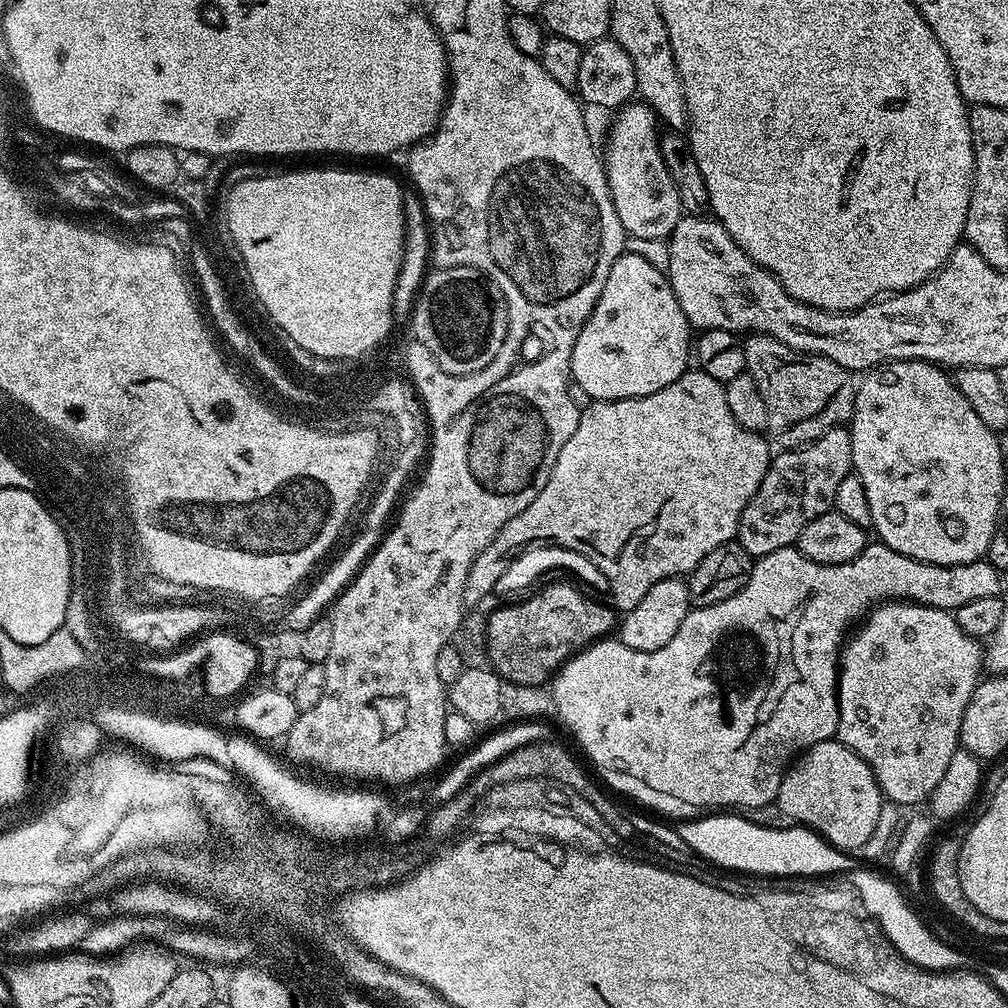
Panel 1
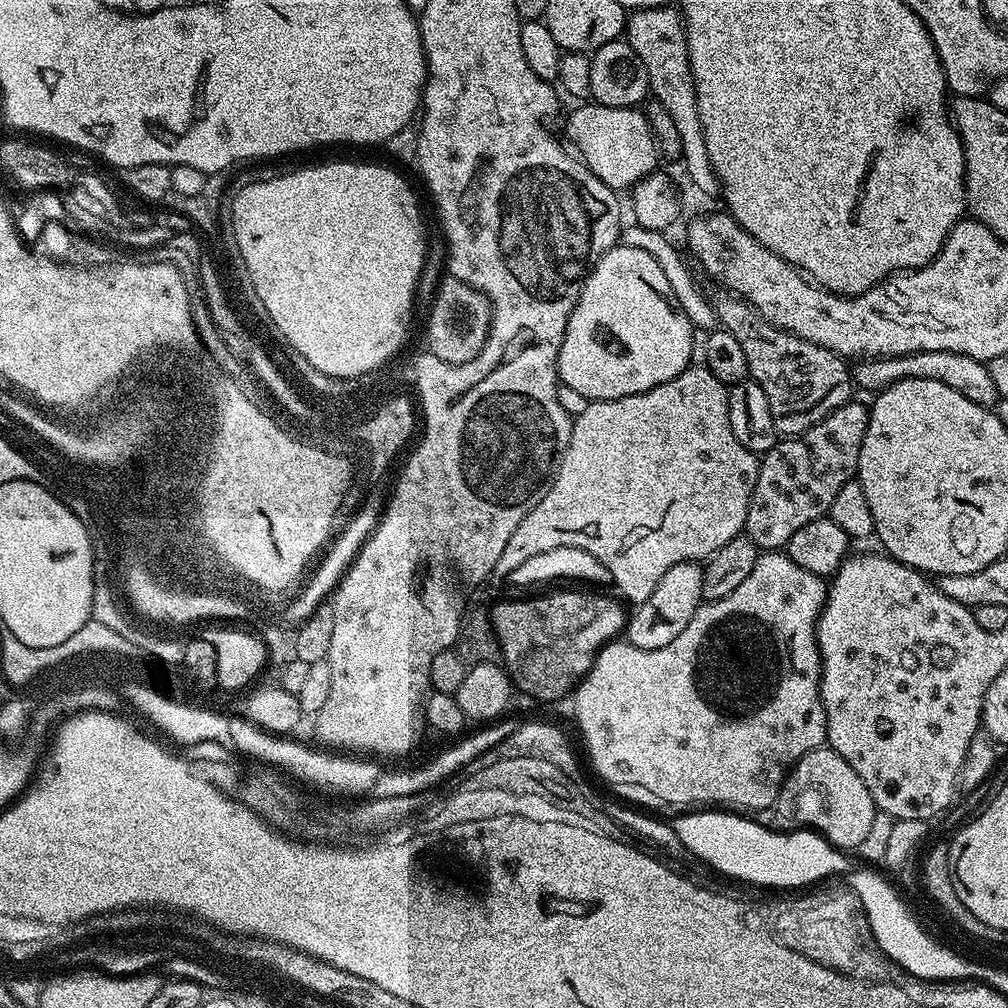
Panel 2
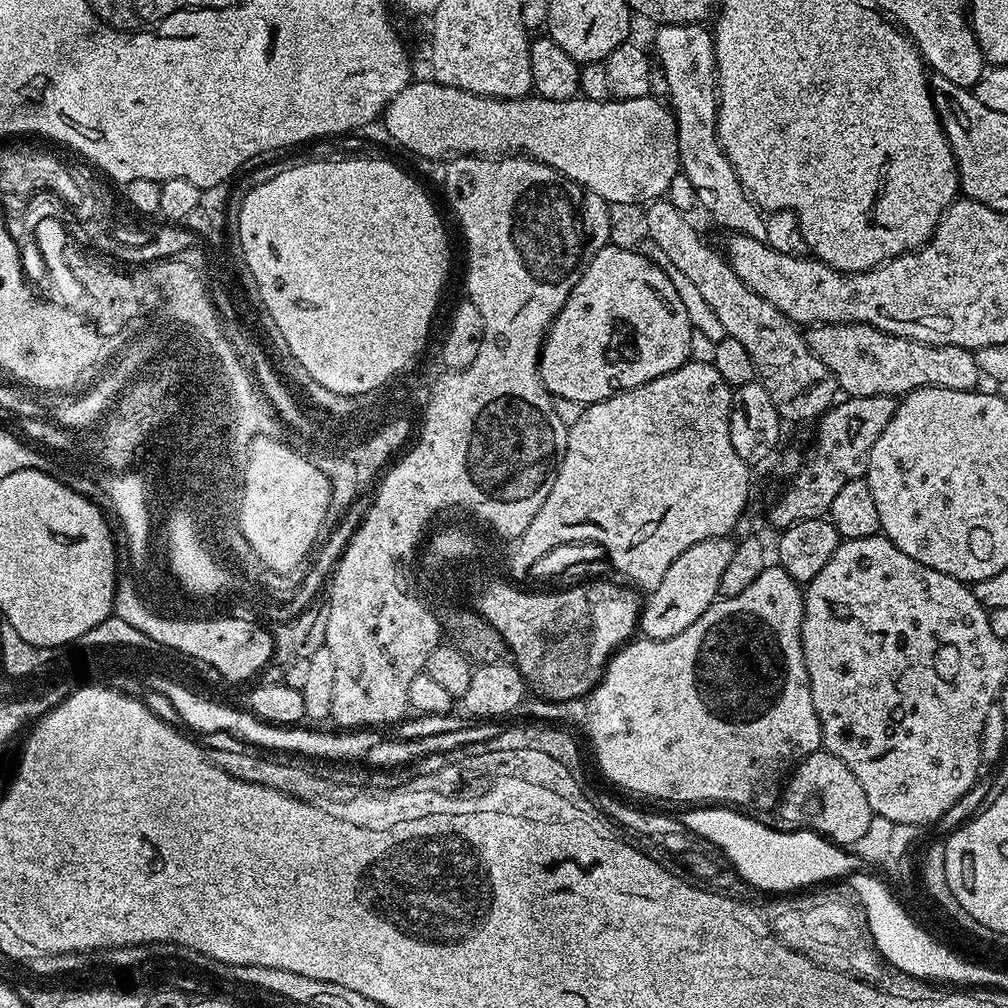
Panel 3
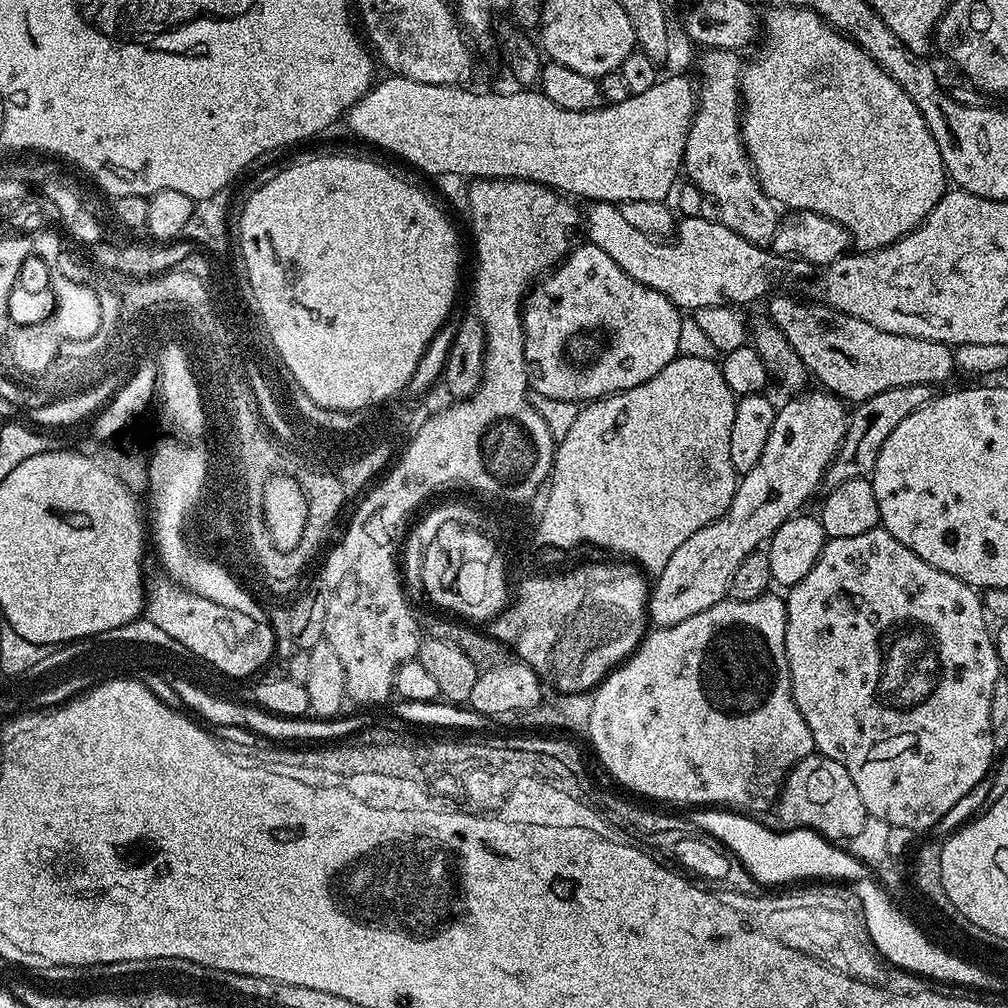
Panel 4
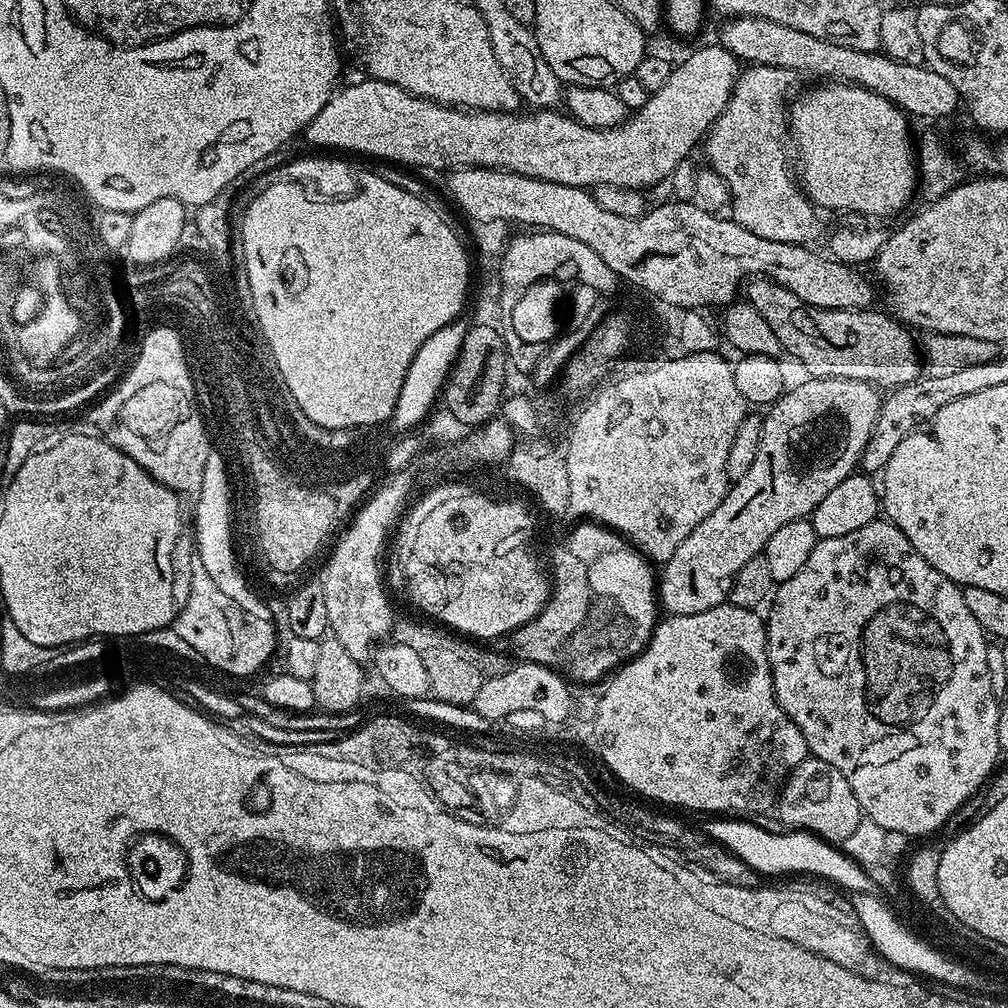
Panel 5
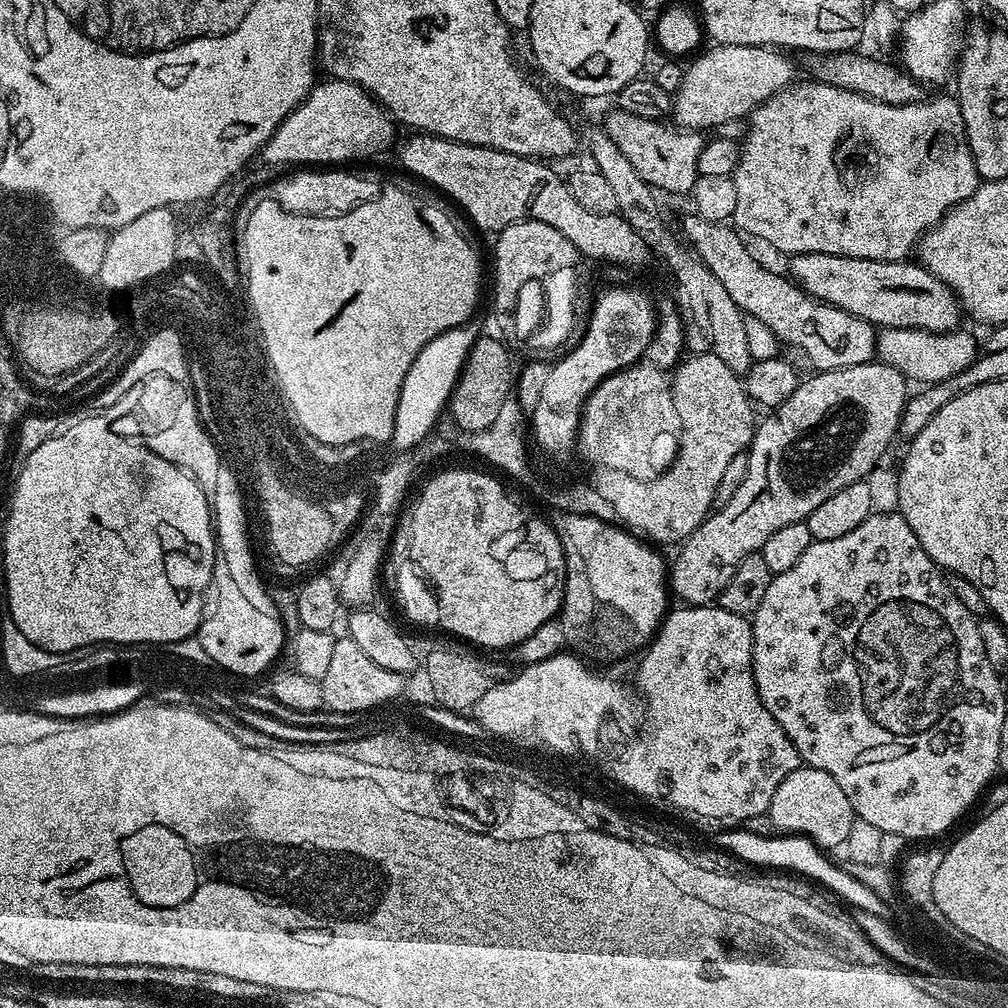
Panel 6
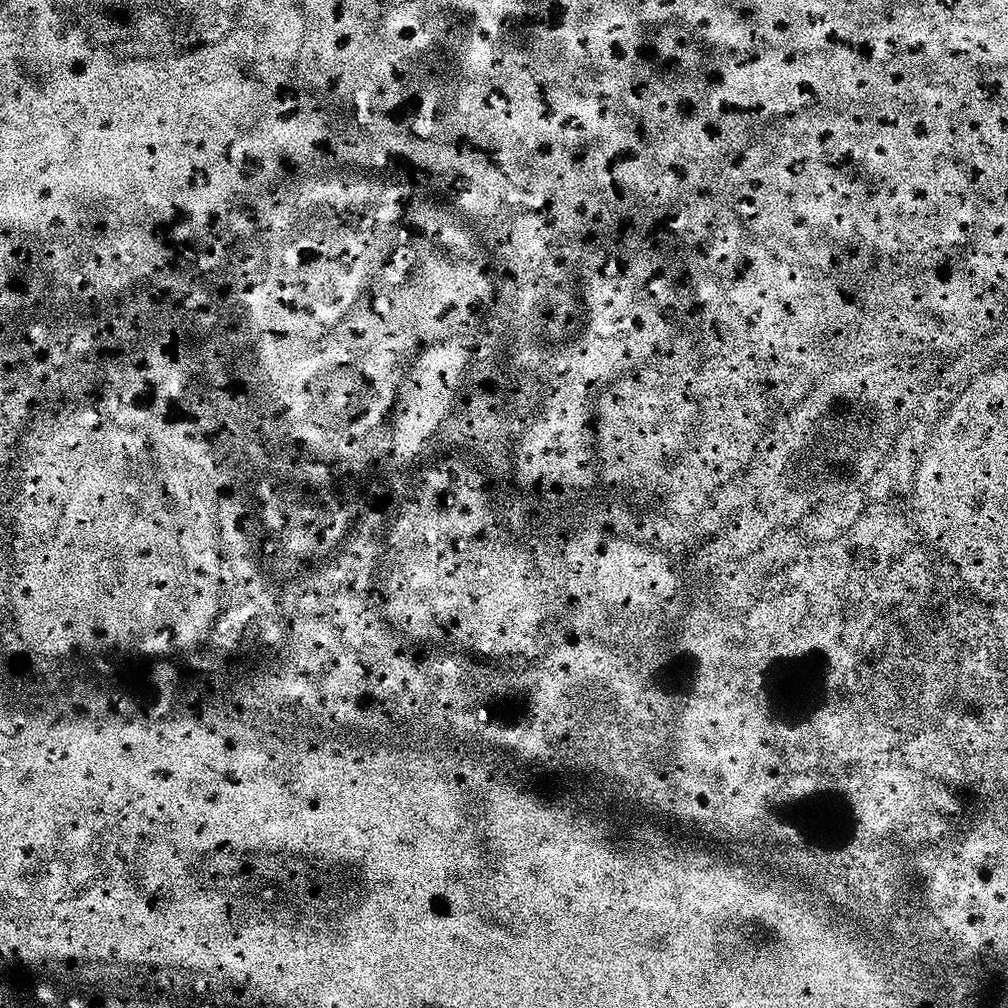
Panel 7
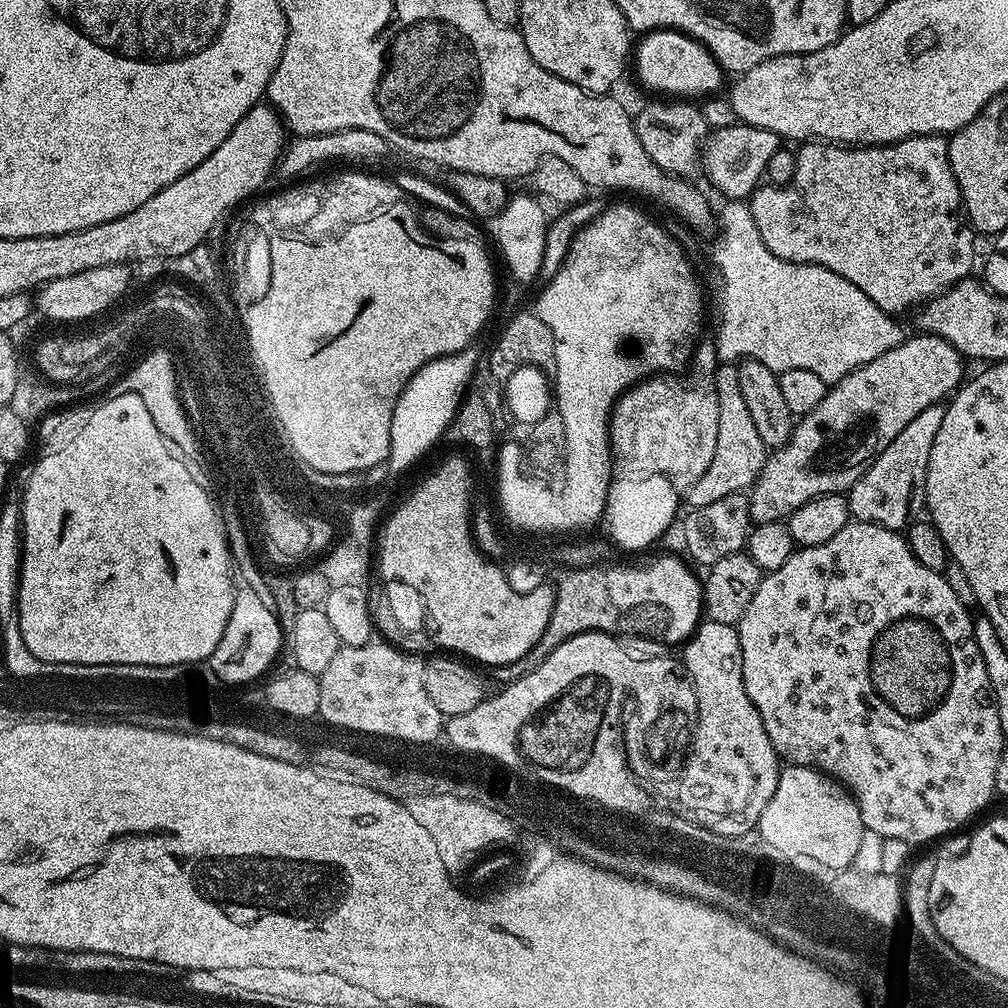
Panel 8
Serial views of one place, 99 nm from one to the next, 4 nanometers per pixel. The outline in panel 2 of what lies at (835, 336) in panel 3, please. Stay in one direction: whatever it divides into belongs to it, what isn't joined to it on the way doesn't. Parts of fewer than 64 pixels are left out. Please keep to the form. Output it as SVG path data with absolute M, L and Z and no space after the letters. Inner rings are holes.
M930 350L929 352L911 352L905 356L882 356L864 358L854 368L854 384L857 389L865 388L869 394L881 392L894 382L905 378L930 378L941 380L946 386L958 390L962 398L970 398L970 402L978 402L985 406L997 403L998 397L994 381L990 378L987 363L978 358L970 358L970 354L954 354L950 350Z

